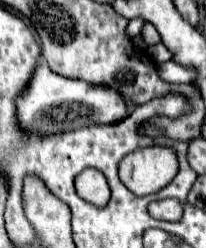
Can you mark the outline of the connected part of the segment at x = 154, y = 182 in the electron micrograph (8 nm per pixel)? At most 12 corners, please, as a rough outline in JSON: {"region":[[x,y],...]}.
{"region":[[160,146],[120,162],[120,180],[136,196],[164,188],[176,154]]}

